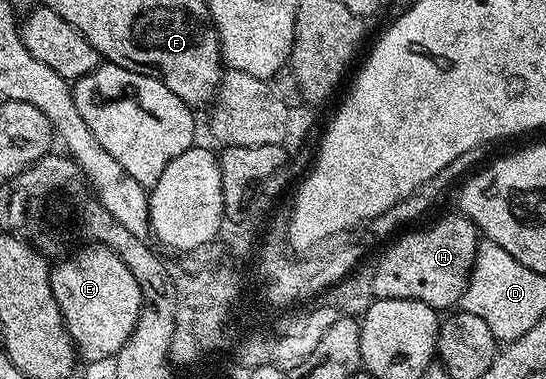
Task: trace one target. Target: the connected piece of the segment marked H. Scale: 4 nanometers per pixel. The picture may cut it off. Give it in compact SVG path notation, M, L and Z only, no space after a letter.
M454 212L450 218L439 219L426 230L417 229L421 228L397 236L402 238L395 239L382 252L377 267L371 270L374 299L417 298L438 312L444 311L444 306L456 307L461 293L469 285L469 273L473 271L479 245L477 225L464 214Z

